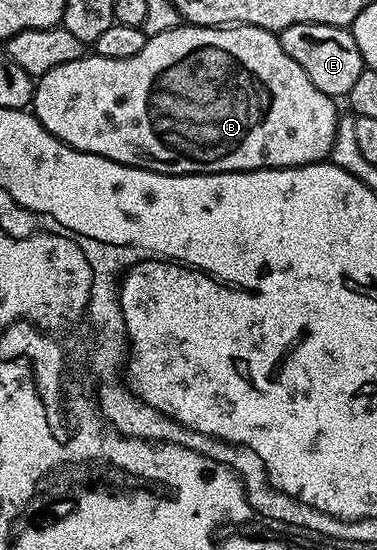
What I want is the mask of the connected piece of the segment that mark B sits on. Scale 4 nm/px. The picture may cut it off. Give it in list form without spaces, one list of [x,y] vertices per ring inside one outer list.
[[[180,24],[171,31],[148,38],[145,48],[141,48],[137,56],[125,56],[125,60],[109,60],[91,52],[77,60],[69,60],[69,64],[57,64],[57,68],[49,68],[49,72],[38,75],[30,109],[35,119],[53,136],[57,136],[57,140],[86,154],[105,156],[114,162],[140,166],[143,170],[152,170],[158,174],[232,174],[238,170],[284,170],[287,166],[304,166],[324,161],[335,147],[335,132],[341,121],[341,115],[335,106],[338,106],[336,99],[321,92],[321,88],[317,88],[317,84],[313,84],[313,80],[305,76],[301,64],[297,64],[297,60],[293,60],[293,56],[289,56],[285,48],[281,48],[276,31],[242,24]]]

